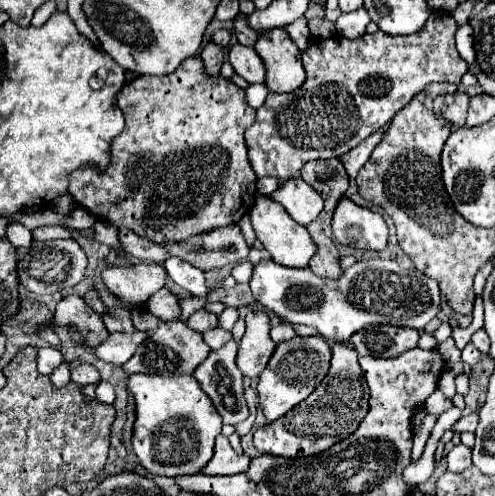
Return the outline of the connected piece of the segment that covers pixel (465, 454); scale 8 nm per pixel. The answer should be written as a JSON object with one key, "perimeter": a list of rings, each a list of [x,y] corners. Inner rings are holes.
{"perimeter":[[[455,445],[449,453],[447,453],[447,469],[453,473],[461,473],[465,469],[469,469],[471,463],[471,449],[465,445]]]}

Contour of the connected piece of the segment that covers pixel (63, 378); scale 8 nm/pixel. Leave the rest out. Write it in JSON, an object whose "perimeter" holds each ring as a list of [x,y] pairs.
{"perimeter":[[[65,359],[53,373],[51,373],[51,381],[57,385],[57,387],[63,387],[71,381],[71,367],[69,367],[69,361]]]}

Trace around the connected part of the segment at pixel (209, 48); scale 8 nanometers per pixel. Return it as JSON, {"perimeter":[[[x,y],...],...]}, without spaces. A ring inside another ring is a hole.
{"perimeter":[[[207,43],[205,49],[201,51],[201,59],[203,59],[205,73],[209,77],[217,77],[221,73],[221,65],[223,65],[223,49],[221,47]]]}

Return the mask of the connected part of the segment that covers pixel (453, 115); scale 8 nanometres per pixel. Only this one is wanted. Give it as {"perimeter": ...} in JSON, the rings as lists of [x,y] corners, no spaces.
{"perimeter":[[[461,91],[451,93],[451,95],[441,95],[435,99],[435,113],[443,115],[455,127],[465,125],[467,109],[469,109],[469,95]]]}

